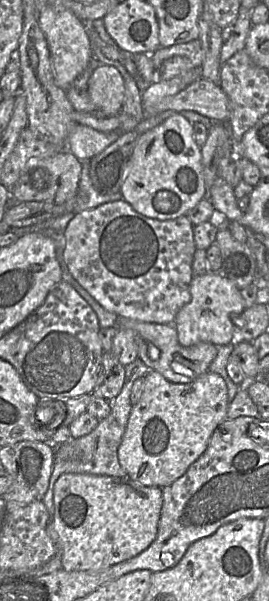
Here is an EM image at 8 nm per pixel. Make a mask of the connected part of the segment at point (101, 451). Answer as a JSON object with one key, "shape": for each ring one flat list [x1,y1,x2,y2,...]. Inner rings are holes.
{"shape":[[137,358,135,361,125,366,124,384,121,392,111,404,111,413,109,414,109,416,99,421,95,429,89,434,78,439,70,440,73,441,73,443,78,448,78,458,55,459,53,471,49,479,49,486,42,500,50,513,50,520,52,519,54,513,54,485,61,475,65,473,75,473,90,475,108,475,113,477,128,476,126,471,119,463,118,448,126,430,130,412,133,406,130,401,132,386,138,378,144,377,149,370,150,369,140,358]]}

